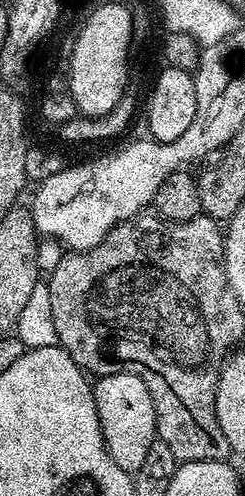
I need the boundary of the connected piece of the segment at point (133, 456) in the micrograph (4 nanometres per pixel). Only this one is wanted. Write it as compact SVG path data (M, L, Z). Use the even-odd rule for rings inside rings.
M128 373L105 375L94 382L93 388L97 419L101 423L105 447L121 471L134 475L145 460L149 447L153 447L157 439L153 395L149 395L149 387L145 387L137 375Z

